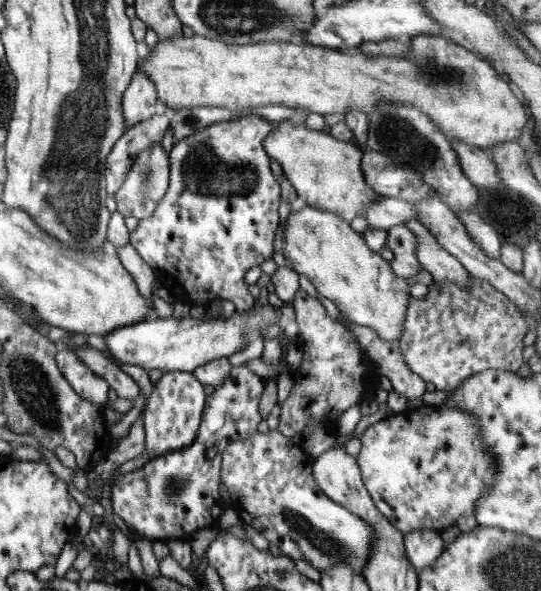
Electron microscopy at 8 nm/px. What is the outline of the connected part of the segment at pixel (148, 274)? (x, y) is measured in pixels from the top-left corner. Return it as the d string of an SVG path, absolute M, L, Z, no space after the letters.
M127 243L125 247L119 247L117 252L124 269L129 271L138 285L141 296L150 298L153 283L157 280L153 269L138 255L138 251L133 249L131 243Z

